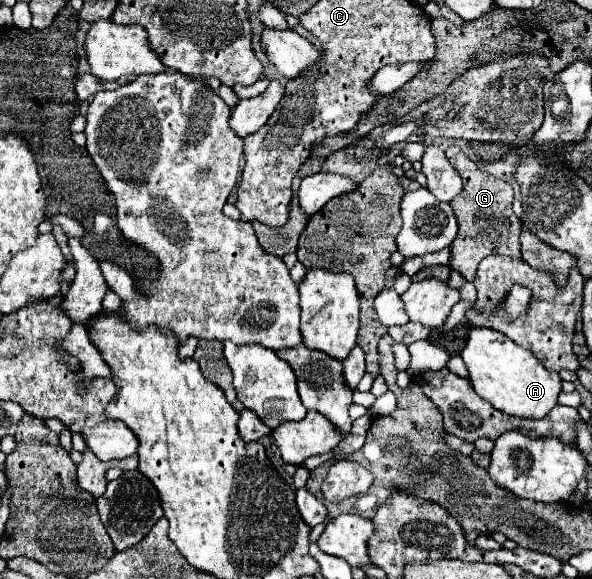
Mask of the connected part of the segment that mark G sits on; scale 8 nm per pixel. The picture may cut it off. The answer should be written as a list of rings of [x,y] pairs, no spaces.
[[[456,145],[446,149],[446,157],[450,165],[464,179],[464,191],[450,203],[458,219],[458,235],[452,243],[450,267],[460,271],[466,277],[466,281],[474,281],[478,263],[488,255],[506,255],[512,259],[522,259],[520,255],[522,223],[512,211],[512,199],[514,199],[512,187],[506,181],[480,171],[476,163],[472,163]]]

